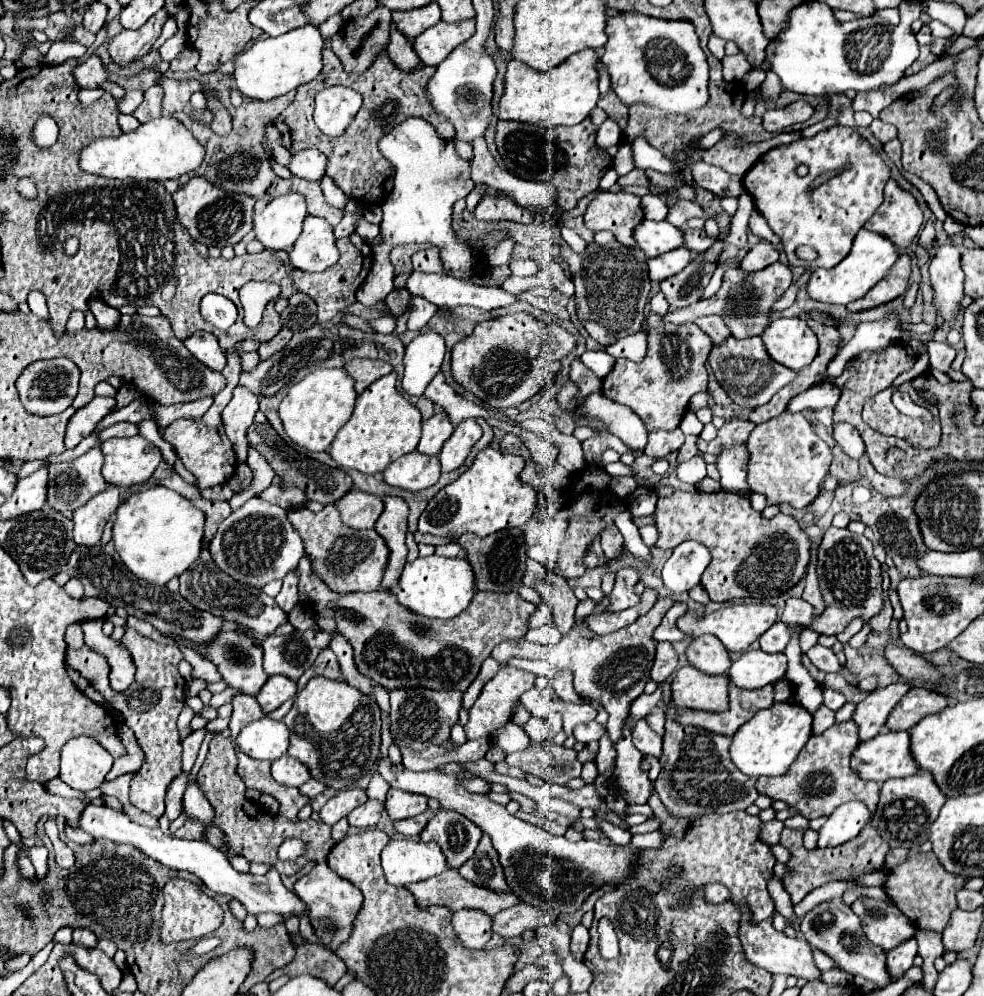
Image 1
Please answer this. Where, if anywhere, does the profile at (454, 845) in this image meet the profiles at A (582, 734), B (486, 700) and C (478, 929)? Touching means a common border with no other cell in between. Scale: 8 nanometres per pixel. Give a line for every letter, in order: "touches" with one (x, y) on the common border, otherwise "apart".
A: apart
B: apart
C: apart

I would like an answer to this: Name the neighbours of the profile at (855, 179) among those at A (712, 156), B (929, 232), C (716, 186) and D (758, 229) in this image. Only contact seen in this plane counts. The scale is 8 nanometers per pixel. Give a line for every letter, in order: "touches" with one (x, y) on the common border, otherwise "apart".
A: touches (766, 152)
B: apart
C: touches (743, 184)
D: touches (769, 225)

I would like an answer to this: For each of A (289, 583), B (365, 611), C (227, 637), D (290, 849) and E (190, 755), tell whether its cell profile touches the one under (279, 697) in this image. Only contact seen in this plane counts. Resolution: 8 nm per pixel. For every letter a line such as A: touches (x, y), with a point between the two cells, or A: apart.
A: apart
B: apart
C: touches (261, 687)
D: apart
E: apart

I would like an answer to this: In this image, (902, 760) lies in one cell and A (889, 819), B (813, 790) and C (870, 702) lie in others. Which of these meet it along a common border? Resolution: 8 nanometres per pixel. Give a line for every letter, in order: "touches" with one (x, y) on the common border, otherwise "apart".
A: touches (899, 777)
B: touches (856, 772)
C: touches (870, 738)

